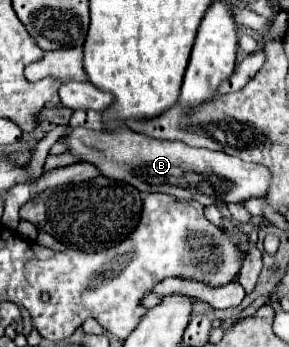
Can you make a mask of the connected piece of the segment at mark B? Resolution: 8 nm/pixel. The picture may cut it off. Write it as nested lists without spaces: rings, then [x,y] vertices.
[[[71,128],[59,142],[67,144],[69,154],[77,156],[81,162],[93,164],[99,174],[109,180],[127,182],[139,192],[165,192],[181,200],[197,200],[203,206],[263,198],[271,186],[271,172],[261,164],[245,162],[225,152],[191,148],[185,142],[157,140],[129,128],[121,128],[121,132]]]

